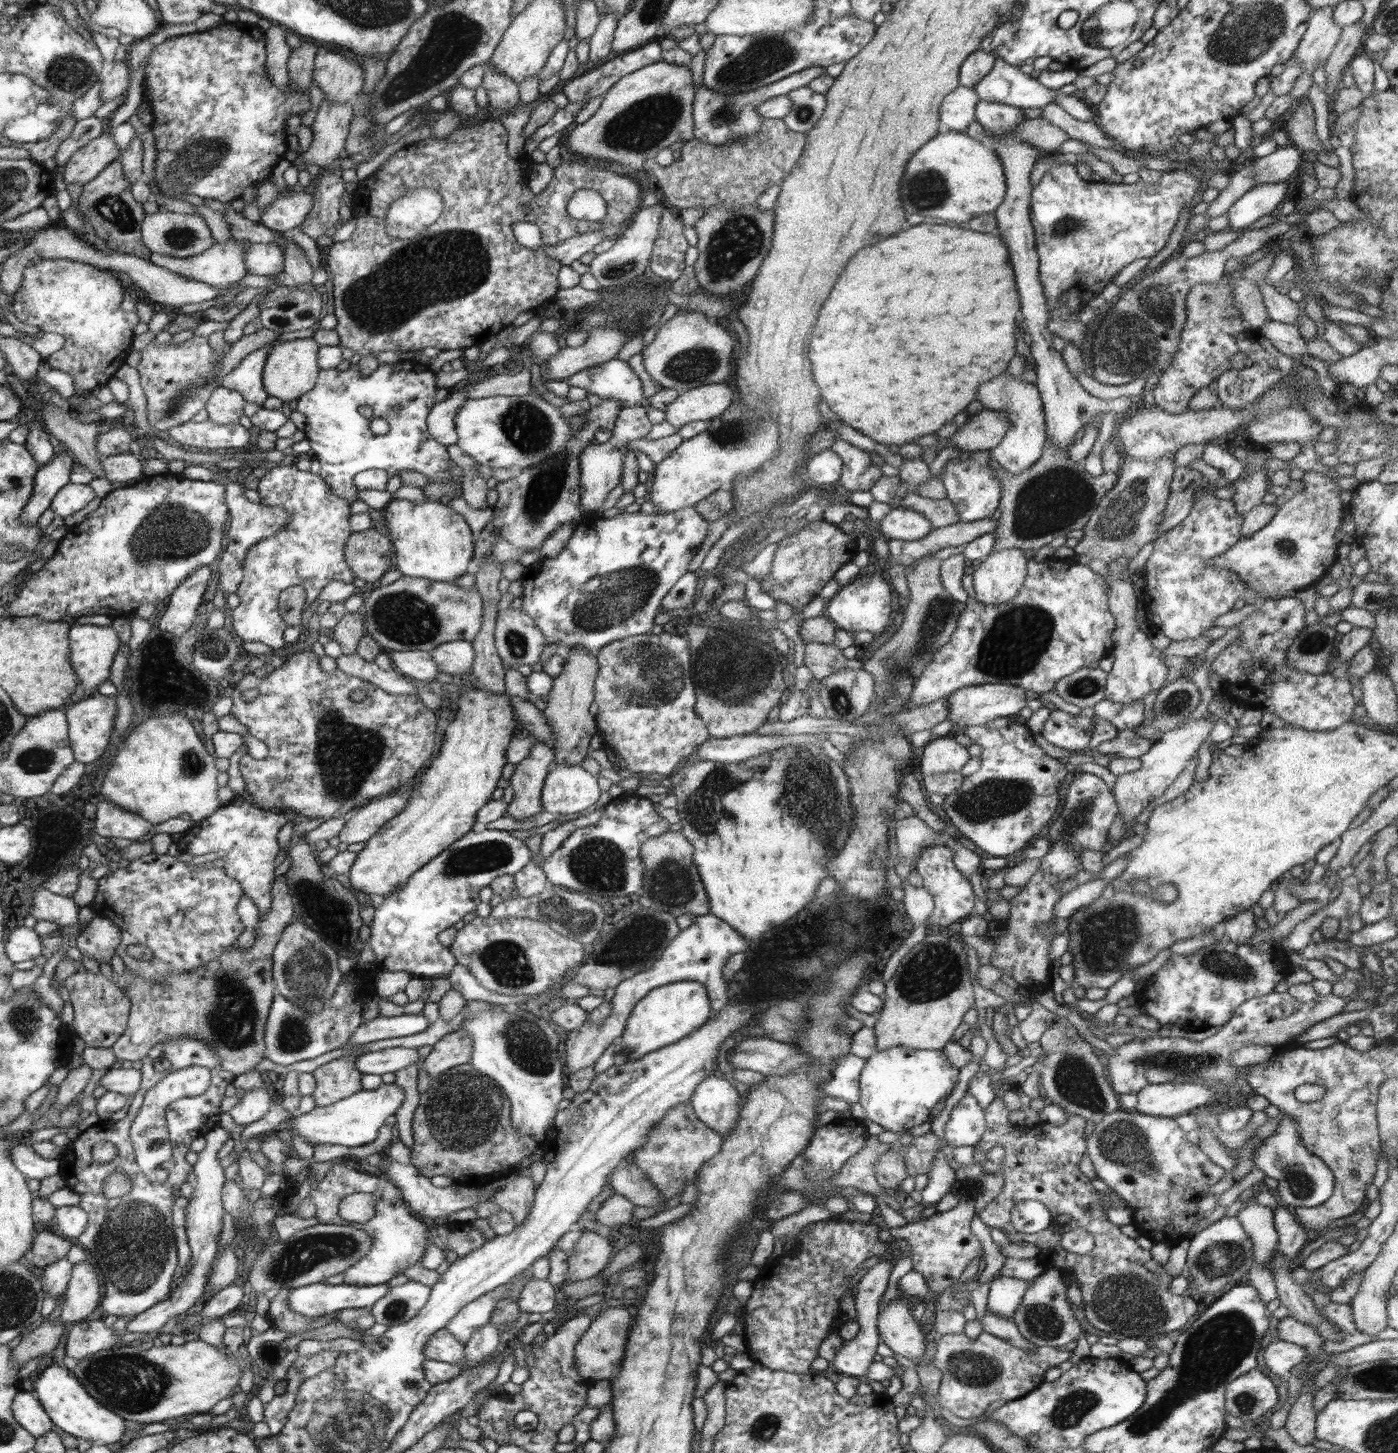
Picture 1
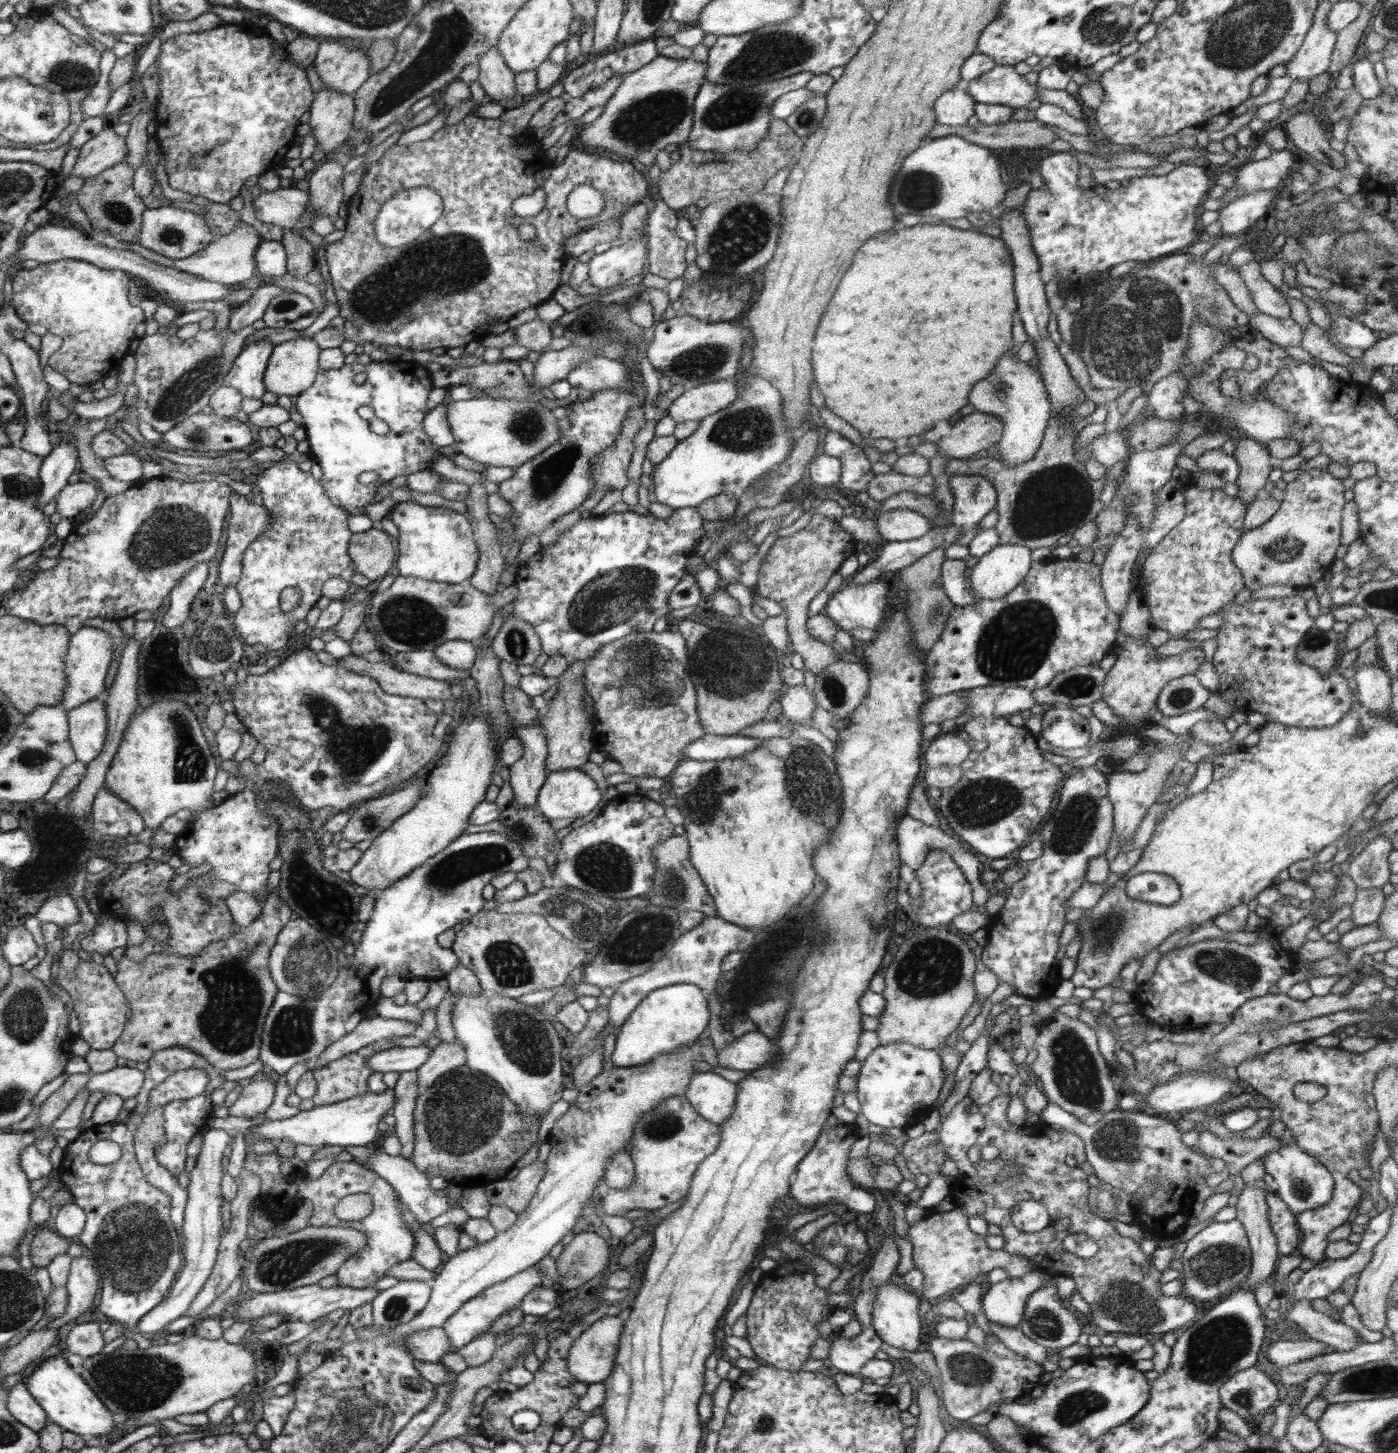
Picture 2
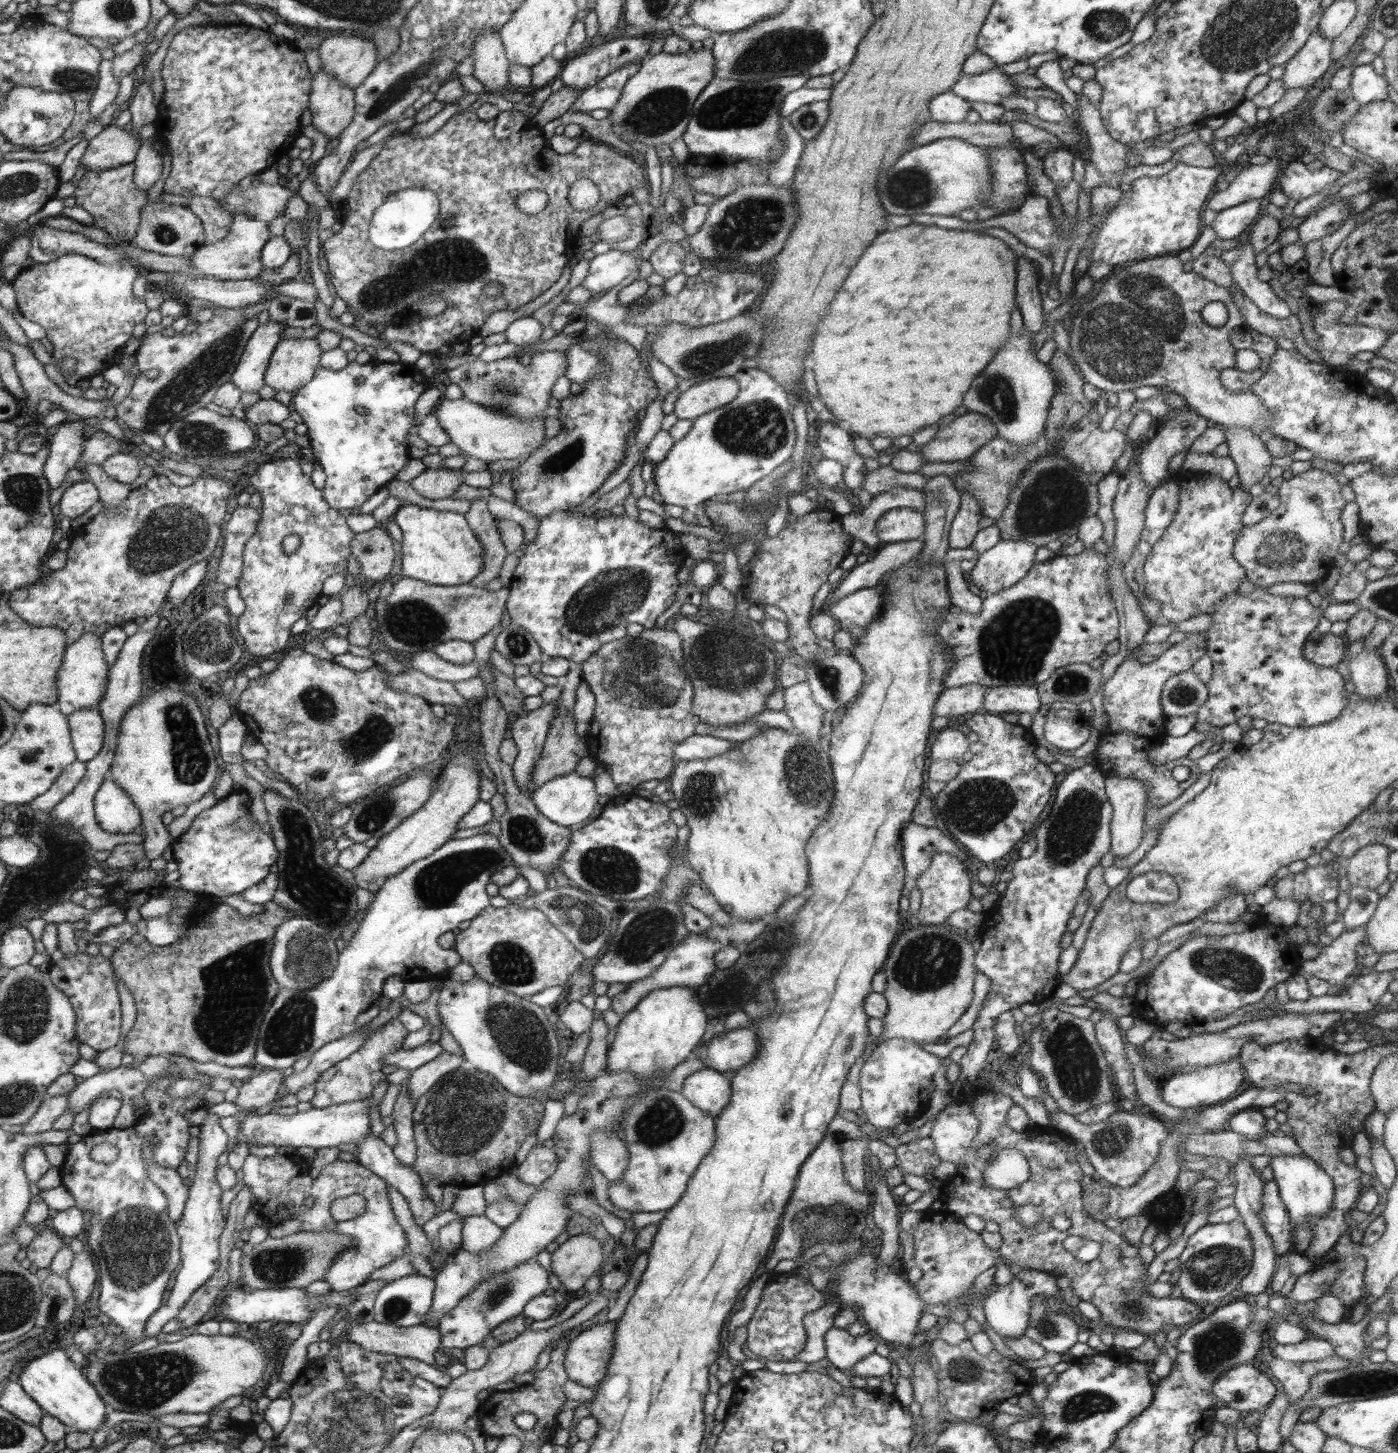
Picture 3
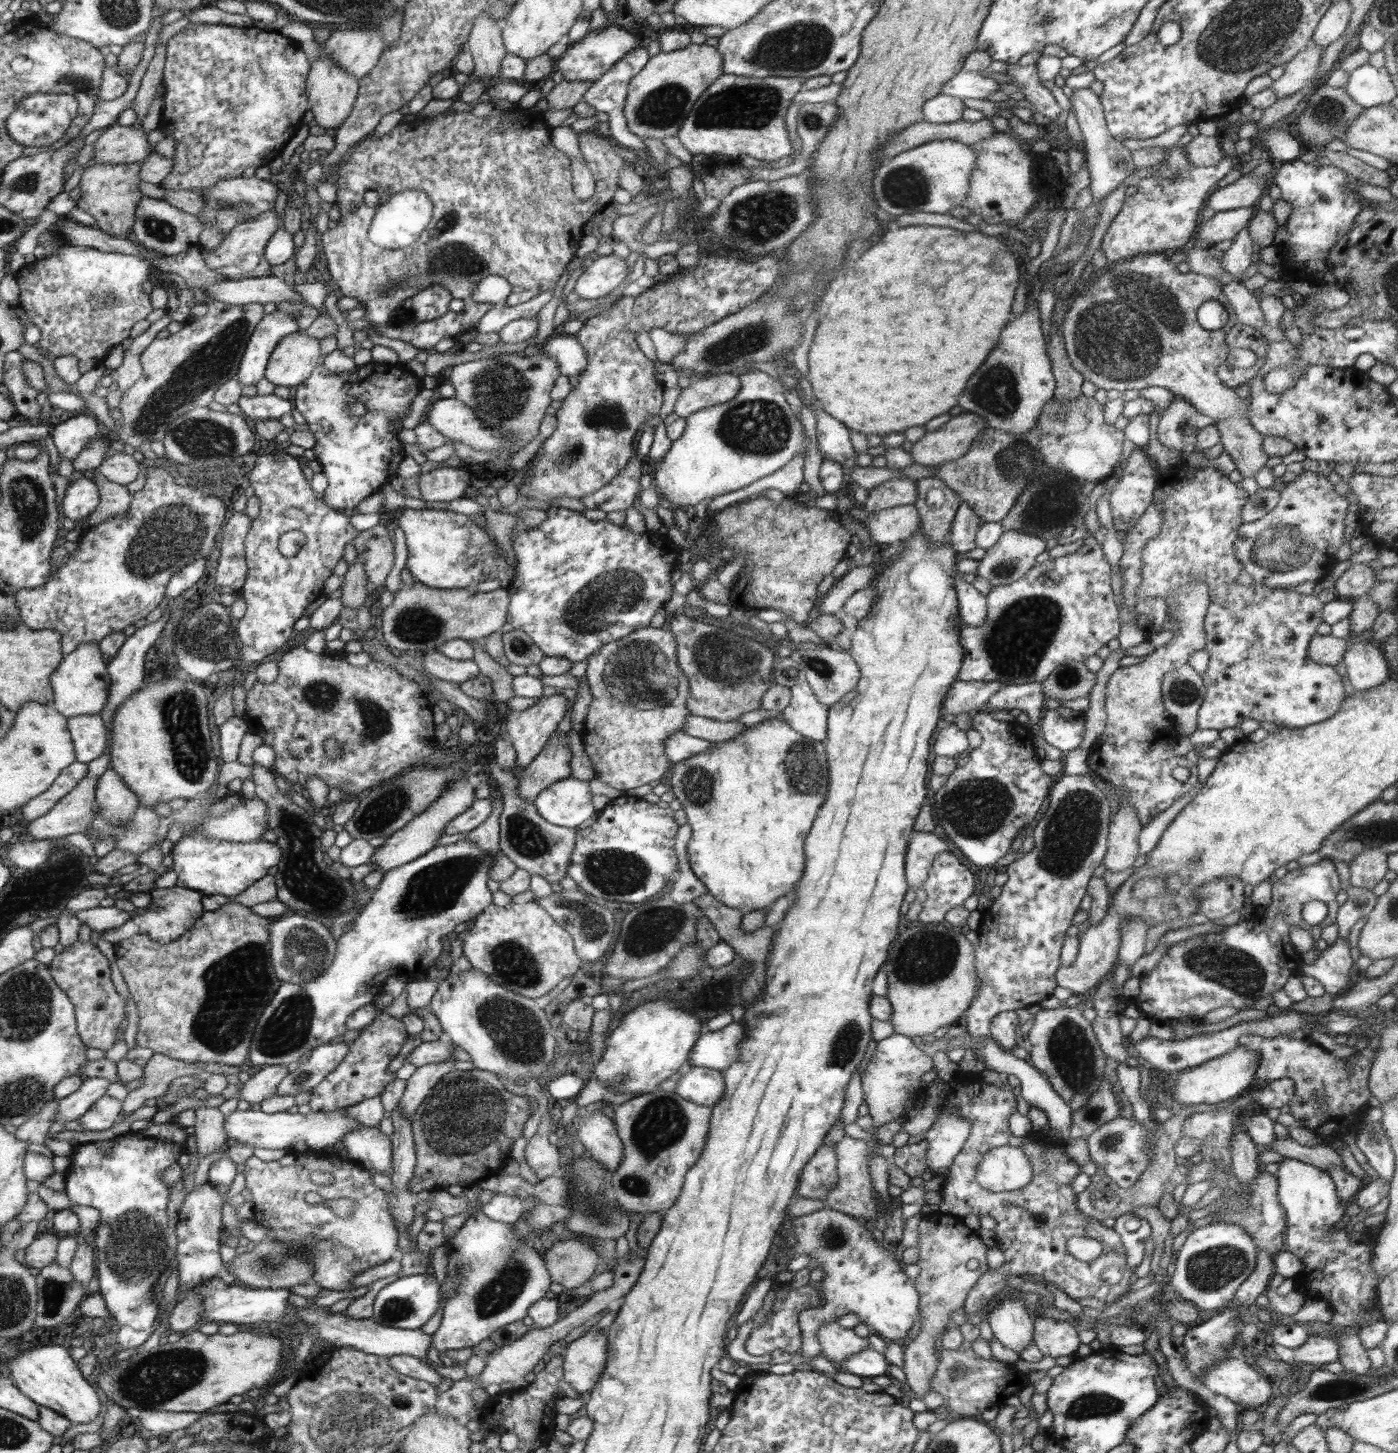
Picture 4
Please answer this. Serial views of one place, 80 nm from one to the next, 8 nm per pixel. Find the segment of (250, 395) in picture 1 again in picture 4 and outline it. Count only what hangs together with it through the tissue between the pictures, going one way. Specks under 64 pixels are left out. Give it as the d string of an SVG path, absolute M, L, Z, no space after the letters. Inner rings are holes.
M278 310L265 314L257 329L253 331L245 356L241 358L237 374L240 385L257 385L265 376L265 370L278 342L297 332L298 322L294 316Z

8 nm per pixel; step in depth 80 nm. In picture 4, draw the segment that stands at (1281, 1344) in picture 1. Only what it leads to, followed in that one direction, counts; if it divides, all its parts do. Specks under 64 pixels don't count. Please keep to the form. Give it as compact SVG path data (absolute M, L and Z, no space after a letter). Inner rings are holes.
M1312 1335L1307 1338L1307 1342L1290 1350L1278 1344L1272 1344L1278 1358L1290 1366L1296 1366L1300 1363L1327 1366L1327 1364L1340 1361L1339 1344L1332 1336Z

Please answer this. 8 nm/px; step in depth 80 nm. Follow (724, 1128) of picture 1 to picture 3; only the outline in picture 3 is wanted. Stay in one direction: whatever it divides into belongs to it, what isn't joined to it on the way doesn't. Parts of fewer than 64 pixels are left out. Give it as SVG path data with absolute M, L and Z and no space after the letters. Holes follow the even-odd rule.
M707 1068L687 1076L680 1092L716 1117L729 1105L732 1089L731 1082L720 1071Z

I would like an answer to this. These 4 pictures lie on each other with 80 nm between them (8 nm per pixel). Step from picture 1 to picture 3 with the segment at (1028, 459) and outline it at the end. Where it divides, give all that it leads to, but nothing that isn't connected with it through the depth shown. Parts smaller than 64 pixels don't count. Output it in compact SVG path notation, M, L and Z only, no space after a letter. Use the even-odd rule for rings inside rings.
M1026 329L1022 330L1020 336L1012 334L1008 338L1008 344L1002 346L1002 350L998 350L998 354L994 356L990 366L982 372L982 376L978 376L974 380L972 388L964 396L964 406L968 410L972 410L972 412L990 418L996 425L999 436L1012 444L1030 444L1038 440L1047 425L1047 412L1052 398L1056 395L1056 384L1054 384L1049 364L1040 363L1035 357L1036 353L1032 353L1032 349L1030 349L1030 336L1032 333L1034 332L1029 332Z

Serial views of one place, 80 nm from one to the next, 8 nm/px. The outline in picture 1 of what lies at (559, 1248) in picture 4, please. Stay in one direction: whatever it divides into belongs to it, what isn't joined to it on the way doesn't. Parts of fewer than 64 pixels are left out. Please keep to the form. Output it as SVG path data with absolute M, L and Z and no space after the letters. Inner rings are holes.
M583 1232L574 1249L566 1254L568 1271L566 1271L564 1284L586 1282L598 1276L598 1272L606 1268L612 1254L614 1254L612 1244L606 1242L604 1236L596 1232Z

